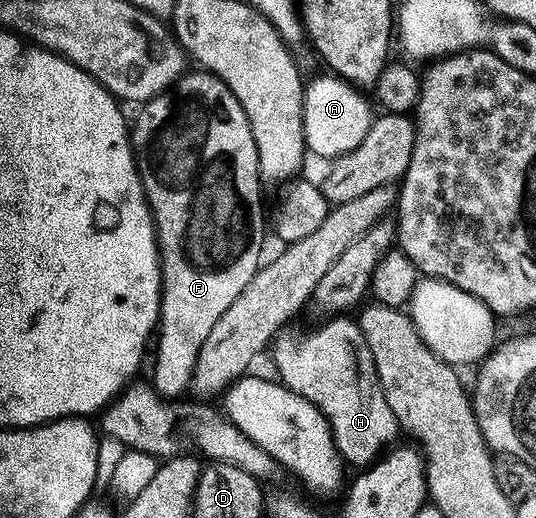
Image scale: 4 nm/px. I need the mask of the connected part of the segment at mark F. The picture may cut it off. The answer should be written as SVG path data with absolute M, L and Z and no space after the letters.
M205 69L187 70L170 90L141 104L139 111L142 112L132 119L130 146L134 149L134 163L138 166L138 176L146 194L146 204L150 206L150 216L154 219L154 231L158 235L158 261L162 265L162 304L158 310L158 326L156 328L158 352L154 355L152 386L164 400L174 401L177 400L177 395L188 391L190 378L194 375L196 357L200 353L204 341L208 341L208 333L212 333L212 329L216 326L216 321L220 321L224 309L228 309L228 305L232 305L232 301L236 301L236 297L240 297L240 293L244 293L248 281L252 281L252 277L258 272L260 264L263 262L262 242L266 239L266 231L268 235L268 215L262 212L264 180L258 170L258 150L248 117L244 113L240 101L236 101L232 89L228 89L228 85L224 85L224 81L220 81L220 77L216 77L212 72Z

